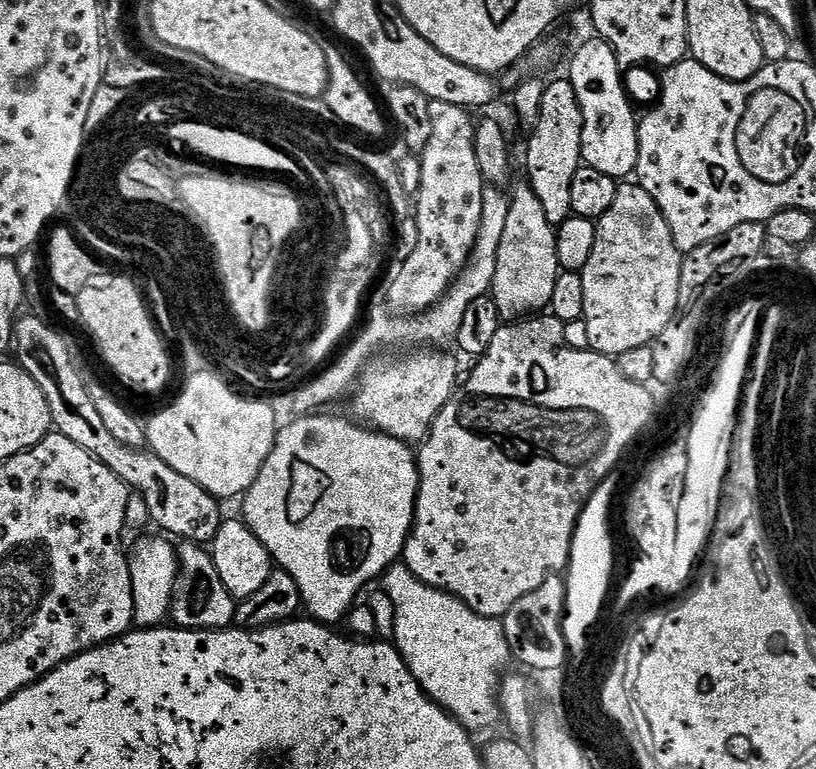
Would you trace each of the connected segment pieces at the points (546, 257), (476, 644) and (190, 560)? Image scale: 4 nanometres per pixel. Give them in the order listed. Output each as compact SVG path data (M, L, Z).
M527 182L514 188L510 192L510 215L506 218L506 231L502 233L502 246L498 246L498 266L490 293L504 322L519 322L543 313L562 271L556 249L556 228L546 218L538 194L534 194Z
M403 562L392 564L380 583L394 608L393 641L424 692L470 732L476 733L492 727L497 720L499 722L502 715L498 691L504 672L502 668L511 661L503 621L497 617L479 615L470 610L464 600L422 583Z
M184 542L179 545L178 559L180 562L180 572L176 575L176 585L172 595L172 611L170 620L177 628L197 628L203 632L217 632L223 628L233 627L236 623L237 599L222 586L222 578L218 578L218 566L214 566L212 553L207 547L196 542Z

